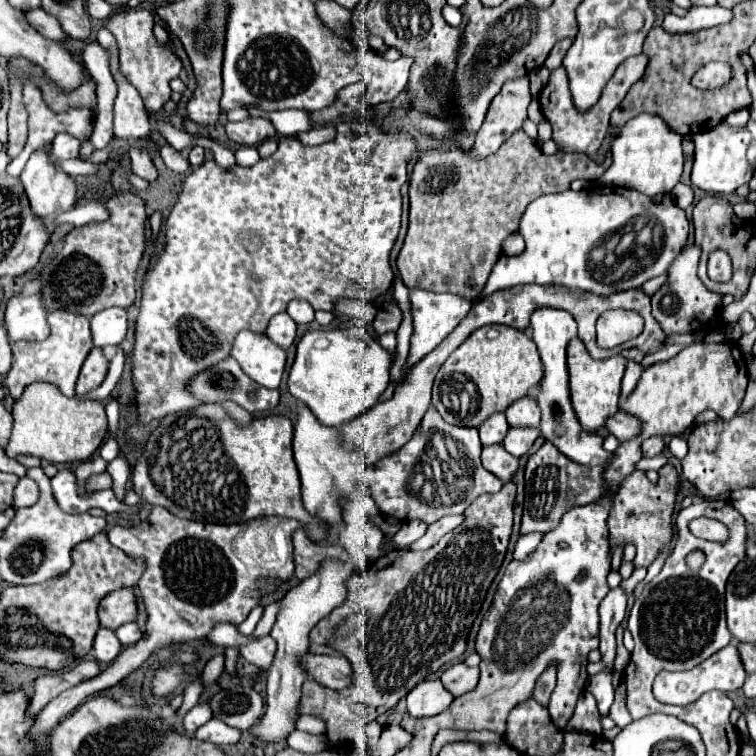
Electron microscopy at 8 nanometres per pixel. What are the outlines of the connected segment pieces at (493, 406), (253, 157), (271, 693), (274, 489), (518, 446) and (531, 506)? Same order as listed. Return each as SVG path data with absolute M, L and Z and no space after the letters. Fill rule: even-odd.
M486 325L486 327L480 327L478 331L474 331L448 359L446 363L440 367L438 375L440 377L446 377L446 375L454 375L454 373L464 373L474 385L476 385L476 393L478 393L478 409L476 411L466 411L464 415L462 413L456 413L444 405L440 405L440 391L438 391L438 383L432 391L432 405L438 409L438 413L444 417L444 421L452 423L452 425L466 425L466 427L478 427L480 421L486 421L492 413L498 413L498 411L506 411L506 407L510 403L514 403L516 399L528 395L528 389L538 385L538 381L542 379L542 361L540 361L540 355L538 355L538 349L536 349L536 343L532 341L532 337L520 329L512 329L512 327L506 327L506 325Z
M238 147L236 151L234 151L234 155L236 155L236 163L238 165L242 165L242 167L250 167L252 163L256 163L258 159L260 159L260 155L258 155L258 151L256 151L256 147Z
M328 559L322 563L316 575L292 587L286 593L286 597L280 601L280 611L270 633L272 639L278 643L278 651L266 677L266 713L260 719L260 723L250 729L250 735L254 739L264 743L278 743L278 741L286 741L288 735L296 729L296 719L300 717L298 705L302 697L302 683L306 681L306 673L300 663L300 657L308 651L310 645L308 633L320 619L324 619L334 607L338 607L344 601L346 595L344 581L352 573L354 573L352 565Z
M206 403L196 409L166 415L144 441L142 453L132 471L134 491L150 505L162 505L172 515L202 523L246 523L260 517L292 517L300 521L308 539L322 543L328 539L328 525L316 521L302 505L300 477L292 457L292 421L282 415L254 419L252 425L240 429L226 409L216 403Z
M510 427L504 441L502 441L502 445L510 455L522 457L524 453L528 453L528 449L532 447L532 443L536 441L538 435L540 435L540 429L530 429L530 427L516 429L516 427Z
M546 441L534 455L528 457L526 463L526 499L524 499L524 515L522 515L522 529L520 533L530 531L552 531L562 515L576 507L588 505L604 497L606 483L604 483L604 467L600 465L578 465L568 461L550 441Z

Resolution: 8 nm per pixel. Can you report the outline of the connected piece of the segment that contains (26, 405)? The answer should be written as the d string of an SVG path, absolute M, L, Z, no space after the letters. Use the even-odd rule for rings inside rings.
M52 383L28 385L20 401L12 405L12 419L12 433L4 449L6 455L40 457L52 465L86 461L102 445L108 431L108 419L100 401L68 399Z

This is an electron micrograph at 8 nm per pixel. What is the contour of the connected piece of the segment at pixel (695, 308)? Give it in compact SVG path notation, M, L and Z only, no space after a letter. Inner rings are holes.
M696 245L684 247L668 269L668 281L652 295L652 315L662 325L666 335L694 333L700 329L700 325L708 325L720 315L722 295L708 291L704 283L698 279L696 275L698 259L700 259L700 247Z

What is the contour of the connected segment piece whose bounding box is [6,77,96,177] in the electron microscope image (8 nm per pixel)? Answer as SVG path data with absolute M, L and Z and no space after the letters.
M26 77L22 81L22 103L24 103L24 107L26 107L26 111L28 111L28 141L26 141L22 153L8 165L8 169L6 169L8 175L16 175L16 177L18 177L18 175L22 173L22 169L24 169L28 157L30 157L36 149L42 149L44 143L50 143L58 133L70 133L70 135L74 135L74 137L78 137L78 139L84 139L84 137L90 137L90 133L92 133L92 129L94 129L96 111L94 111L92 107L70 107L70 109L62 111L62 113L54 113L54 111L46 105L46 101L44 101L44 97L42 97L42 91L40 91L38 83L36 83L32 77Z

